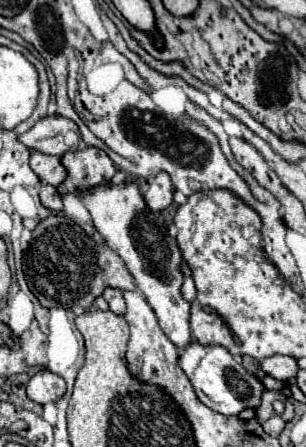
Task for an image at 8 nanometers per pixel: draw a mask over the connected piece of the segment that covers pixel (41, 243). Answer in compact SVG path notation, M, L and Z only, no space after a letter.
M50 215L38 223L38 227L32 231L30 249L26 251L22 265L30 291L48 309L72 309L74 305L88 309L106 287L118 287L122 291L136 289L124 261L108 245L94 243L78 223L64 215Z

